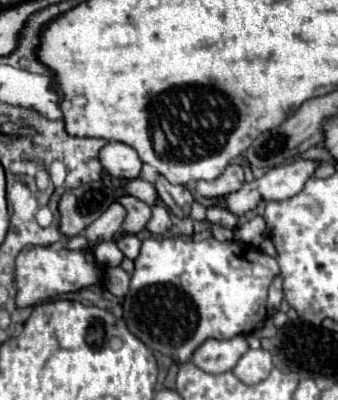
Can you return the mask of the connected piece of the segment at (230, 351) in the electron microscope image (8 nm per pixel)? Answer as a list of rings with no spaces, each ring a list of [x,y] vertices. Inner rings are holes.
[[[237,335],[235,339],[227,339],[227,341],[207,339],[207,343],[203,343],[199,351],[195,351],[191,361],[203,371],[219,375],[231,371],[247,349],[249,345],[243,335]]]

